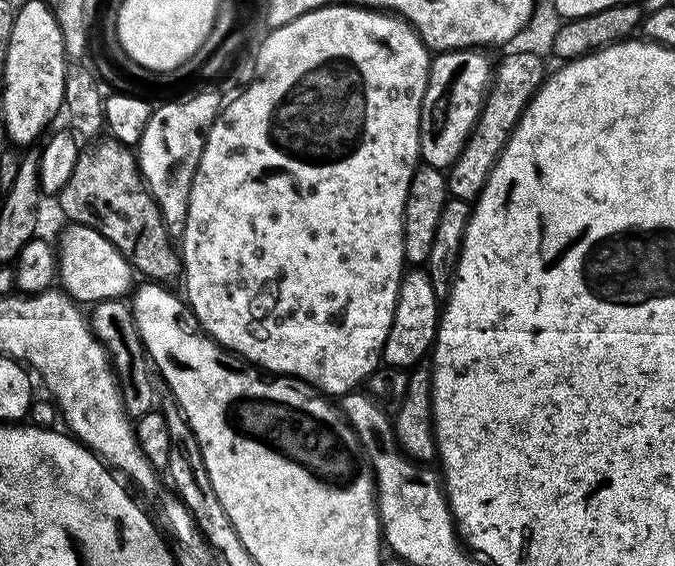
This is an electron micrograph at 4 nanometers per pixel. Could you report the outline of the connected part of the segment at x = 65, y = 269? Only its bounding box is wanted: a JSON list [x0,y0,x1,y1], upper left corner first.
[56,223,136,306]

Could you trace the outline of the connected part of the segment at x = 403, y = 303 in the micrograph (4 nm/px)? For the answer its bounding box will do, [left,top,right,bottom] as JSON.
[383,266,442,370]

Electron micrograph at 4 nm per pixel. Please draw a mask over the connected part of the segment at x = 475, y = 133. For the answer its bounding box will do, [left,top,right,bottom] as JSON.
[447,52,545,202]

